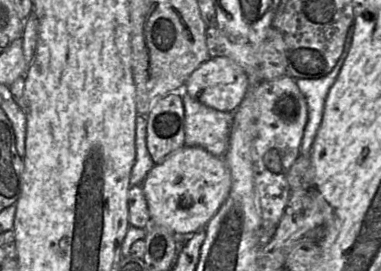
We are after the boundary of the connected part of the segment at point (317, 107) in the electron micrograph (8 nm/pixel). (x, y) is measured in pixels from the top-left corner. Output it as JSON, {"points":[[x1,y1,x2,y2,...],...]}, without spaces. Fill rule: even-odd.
{"points":[[353,22,348,29,344,50,334,68,327,75,317,79,294,79,306,99,308,110,308,120,300,144,300,155,310,154,312,144,322,122,326,97,346,59,352,36]]}

